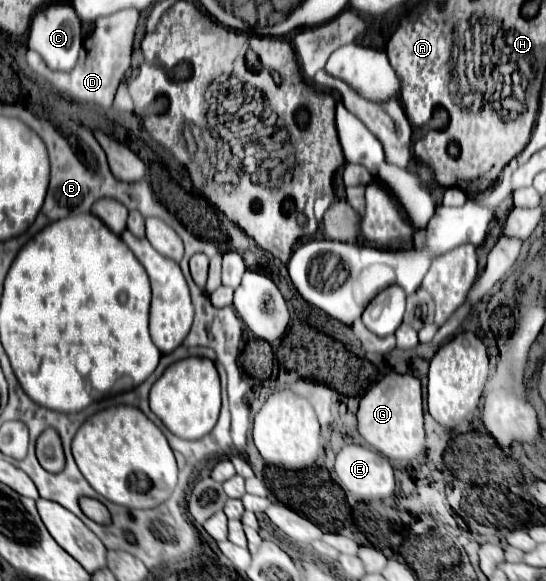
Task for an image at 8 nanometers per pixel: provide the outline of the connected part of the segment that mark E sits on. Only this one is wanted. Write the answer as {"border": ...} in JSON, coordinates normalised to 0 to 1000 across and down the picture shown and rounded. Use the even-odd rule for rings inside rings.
{"border":[[[636,766],[617,780],[614,828],[632,849],[683,859],[709,859],[723,845],[716,797],[665,766]]]}

